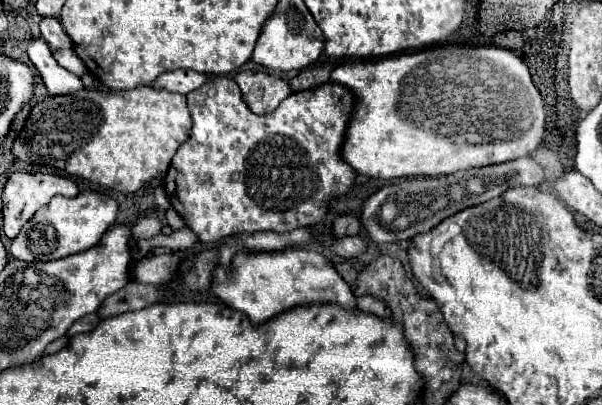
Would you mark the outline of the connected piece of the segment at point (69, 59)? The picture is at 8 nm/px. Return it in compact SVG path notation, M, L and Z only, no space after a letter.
M69 48L69 50L53 50L53 58L57 60L59 66L63 66L65 70L73 72L75 76L83 76L85 74L85 66L81 62L81 58L77 58L77 54Z

